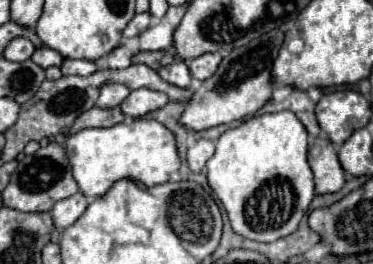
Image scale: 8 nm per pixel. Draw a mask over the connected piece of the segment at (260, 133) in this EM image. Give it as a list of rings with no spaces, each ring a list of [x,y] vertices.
[[[275,112],[249,118],[237,128],[229,128],[215,142],[215,154],[207,162],[207,180],[211,190],[221,200],[229,214],[229,222],[235,234],[257,240],[275,242],[297,230],[301,218],[307,214],[309,204],[315,196],[313,172],[307,164],[307,130],[301,126],[293,112]]]

